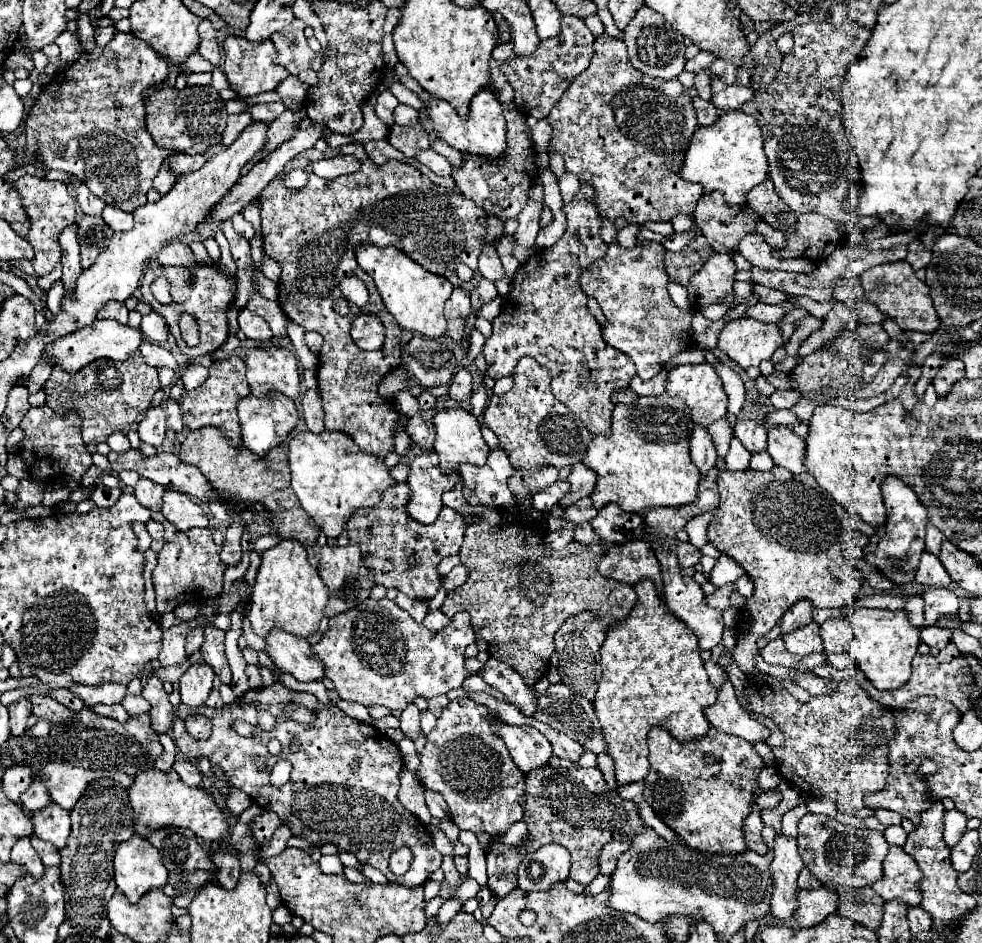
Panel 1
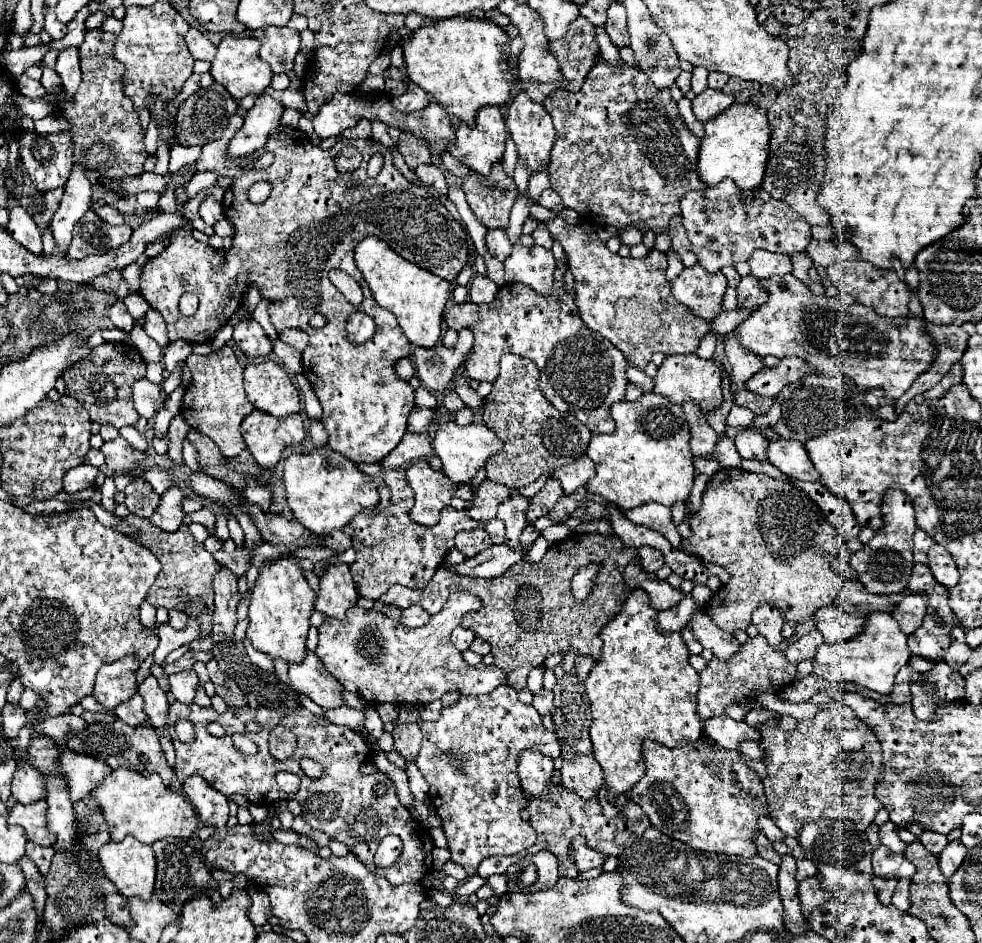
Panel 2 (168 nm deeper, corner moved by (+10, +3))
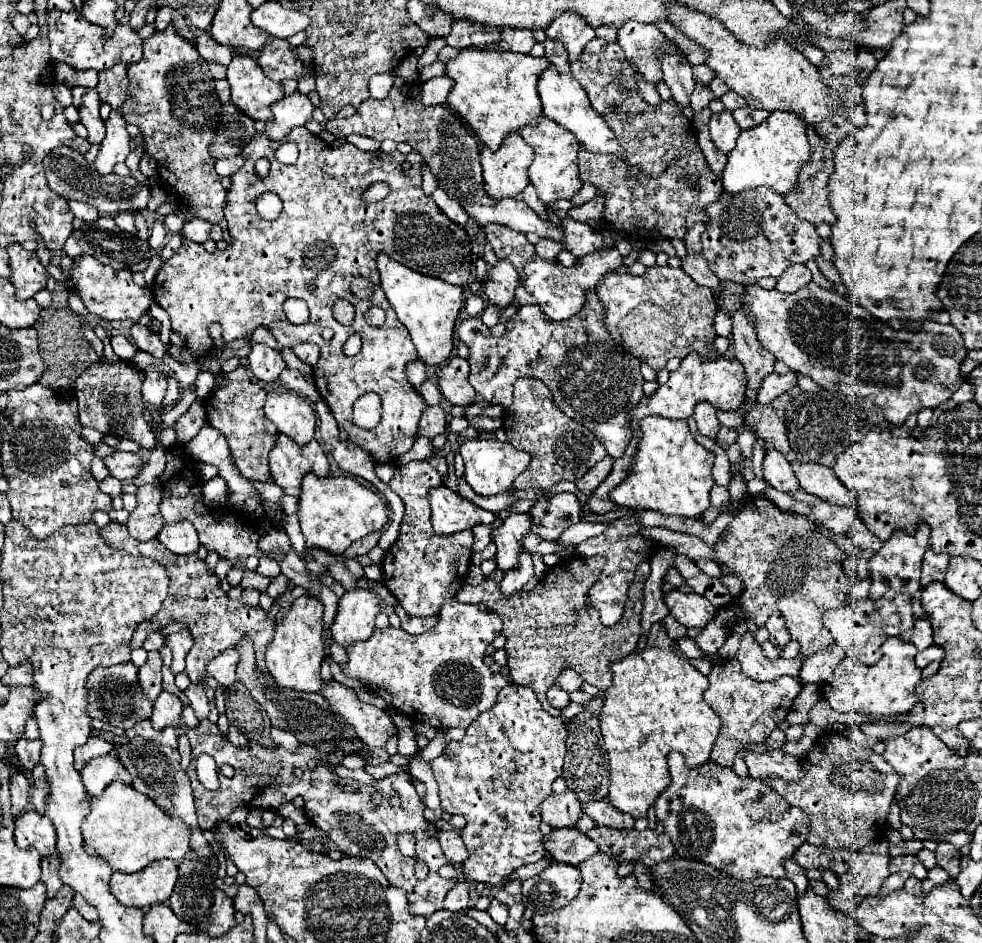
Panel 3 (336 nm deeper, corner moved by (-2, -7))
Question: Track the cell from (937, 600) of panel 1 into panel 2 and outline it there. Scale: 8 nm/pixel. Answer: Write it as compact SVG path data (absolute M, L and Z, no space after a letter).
M920 593L906 595L902 601L896 603L896 607L890 615L896 617L902 633L910 635L922 625L922 619L926 615L926 597L920 595Z

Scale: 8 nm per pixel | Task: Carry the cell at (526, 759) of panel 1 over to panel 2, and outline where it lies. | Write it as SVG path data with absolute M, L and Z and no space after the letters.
M524 751L518 765L522 789L536 799L548 799L550 785L554 777L554 761L540 755L538 751Z

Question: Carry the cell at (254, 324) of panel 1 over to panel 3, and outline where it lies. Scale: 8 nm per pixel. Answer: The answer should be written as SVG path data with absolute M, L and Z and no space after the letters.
M254 343L252 345L252 349L248 353L248 361L250 361L252 373L262 381L278 379L280 371L286 367L282 355L276 349L272 349L264 343Z

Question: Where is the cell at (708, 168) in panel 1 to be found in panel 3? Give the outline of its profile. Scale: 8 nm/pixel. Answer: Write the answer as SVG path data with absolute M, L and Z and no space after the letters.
M772 111L772 115L756 125L754 129L740 131L736 147L728 153L726 169L722 171L722 185L728 193L738 193L744 189L770 187L772 191L784 195L796 187L798 169L810 157L810 145L804 133L806 123L788 111Z

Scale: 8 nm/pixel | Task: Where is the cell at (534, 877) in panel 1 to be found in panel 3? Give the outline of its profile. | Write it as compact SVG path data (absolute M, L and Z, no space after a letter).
M552 863L542 873L522 883L522 899L524 905L534 913L562 909L576 897L580 883L582 877L578 867Z

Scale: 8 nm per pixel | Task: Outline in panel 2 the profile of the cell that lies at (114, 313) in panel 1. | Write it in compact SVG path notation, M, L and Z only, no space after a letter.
M116 301L116 303L112 305L112 309L110 309L110 321L112 321L120 331L124 331L124 333L128 333L128 335L130 335L130 331L132 331L134 325L136 325L134 317L126 311L126 305L124 305L122 301Z

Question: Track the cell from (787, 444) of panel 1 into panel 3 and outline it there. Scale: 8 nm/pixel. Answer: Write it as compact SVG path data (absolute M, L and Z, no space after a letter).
M792 461L792 471L806 493L812 493L836 505L850 505L852 509L856 509L856 497L852 497L848 489L844 489L844 483L832 473L830 467L820 463Z

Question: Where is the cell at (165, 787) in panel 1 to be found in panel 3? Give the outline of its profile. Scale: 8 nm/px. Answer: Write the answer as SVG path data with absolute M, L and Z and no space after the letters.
M112 781L104 789L102 797L90 799L90 807L92 811L82 823L86 849L90 853L100 853L112 865L112 869L136 873L156 859L180 861L190 851L192 831L188 831L186 823L170 817L166 809L158 807L144 793L138 793L132 785Z

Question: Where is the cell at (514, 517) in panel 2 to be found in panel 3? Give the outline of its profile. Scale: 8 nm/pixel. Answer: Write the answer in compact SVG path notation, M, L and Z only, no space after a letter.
M522 549L518 555L518 565L514 569L508 569L504 573L504 579L500 581L500 591L504 595L510 595L518 589L522 589L526 585L526 581L534 575L534 567L532 567L532 553L528 549Z

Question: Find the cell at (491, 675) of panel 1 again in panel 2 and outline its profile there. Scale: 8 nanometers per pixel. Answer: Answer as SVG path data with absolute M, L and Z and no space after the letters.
M458 591L450 595L440 613L430 617L430 623L418 629L404 627L380 611L366 611L354 605L346 613L346 621L326 619L318 627L316 655L340 683L352 681L358 693L370 703L424 705L450 691L462 695L492 693L498 685L506 683L504 671L495 665L484 667L483 663L470 667L450 641L452 631L462 623L464 615L480 611L480 605L480 599L470 591Z

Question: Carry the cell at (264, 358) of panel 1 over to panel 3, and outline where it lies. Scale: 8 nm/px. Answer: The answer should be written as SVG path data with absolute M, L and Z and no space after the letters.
M270 389L264 403L266 417L280 433L292 437L298 445L306 445L314 437L316 417L310 401L288 389Z

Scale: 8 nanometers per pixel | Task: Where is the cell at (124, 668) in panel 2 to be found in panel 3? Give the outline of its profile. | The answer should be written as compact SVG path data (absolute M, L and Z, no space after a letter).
M150 651L146 663L142 667L138 667L138 685L142 687L142 691L150 703L154 703L158 693L162 691L160 667L162 667L162 659L160 659L158 651Z

